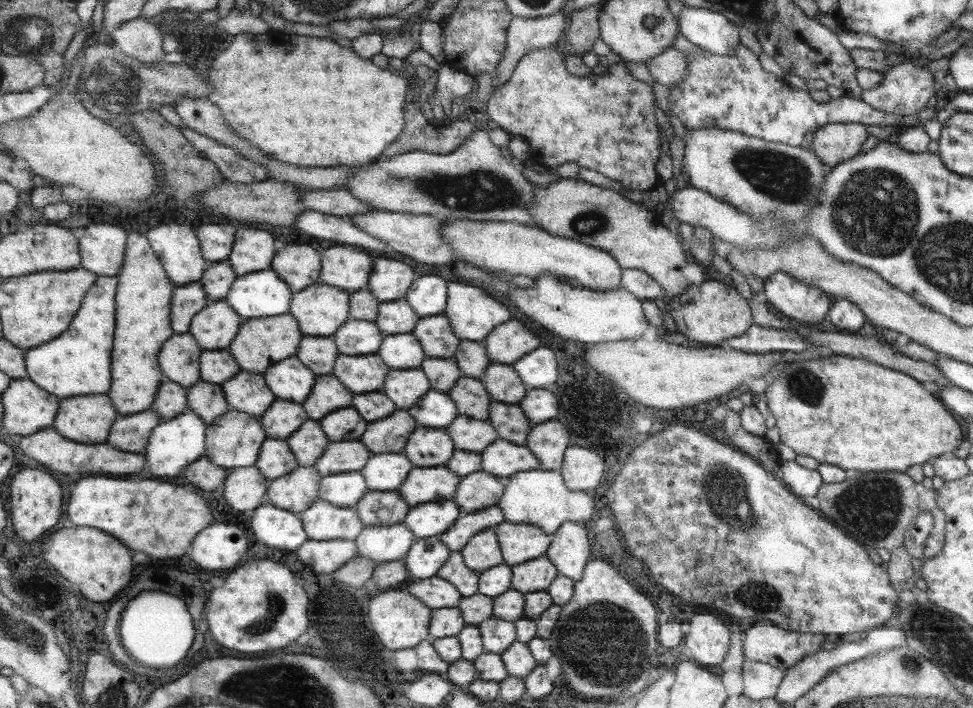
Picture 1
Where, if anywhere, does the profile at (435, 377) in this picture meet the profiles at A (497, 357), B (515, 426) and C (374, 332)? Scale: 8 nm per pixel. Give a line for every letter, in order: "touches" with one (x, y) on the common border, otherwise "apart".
A: apart
B: apart
C: apart

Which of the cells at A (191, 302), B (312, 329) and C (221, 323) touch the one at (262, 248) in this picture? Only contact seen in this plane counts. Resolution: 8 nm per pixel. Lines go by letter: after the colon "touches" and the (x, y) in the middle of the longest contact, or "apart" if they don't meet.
A: apart
B: apart
C: apart

